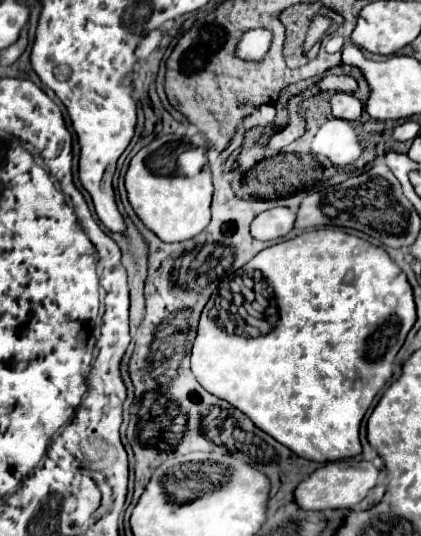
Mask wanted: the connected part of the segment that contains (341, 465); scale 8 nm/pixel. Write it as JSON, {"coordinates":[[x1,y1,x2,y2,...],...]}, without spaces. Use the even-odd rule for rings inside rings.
{"coordinates":[[332,461,322,467,318,467,314,473,310,473,306,479,300,481,300,485,294,489,294,501,300,509,312,509,312,511,324,511,324,509,354,509,354,505,360,503,368,495,368,491,376,485,378,471,370,461]]}

